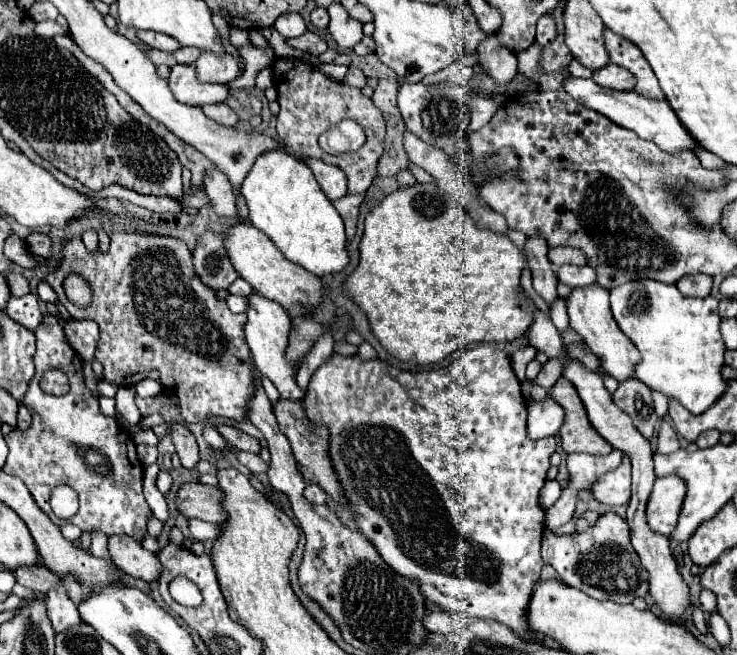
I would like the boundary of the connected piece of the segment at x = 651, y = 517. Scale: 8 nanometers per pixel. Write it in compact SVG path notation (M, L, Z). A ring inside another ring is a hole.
M675 475L657 479L647 501L647 525L655 533L669 535L677 523L681 505L685 499L685 483Z

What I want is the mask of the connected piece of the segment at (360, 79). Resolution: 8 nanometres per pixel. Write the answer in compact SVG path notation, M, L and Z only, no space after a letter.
M349 69L347 77L345 77L345 85L347 85L347 87L357 87L357 89L361 89L361 87L365 87L365 83L367 83L367 79L365 79L365 75L363 75L359 69Z

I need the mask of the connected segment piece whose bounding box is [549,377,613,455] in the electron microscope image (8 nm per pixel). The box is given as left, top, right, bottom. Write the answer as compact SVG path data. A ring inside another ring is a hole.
M559 379L551 391L549 397L559 403L565 411L565 419L561 425L561 447L565 453L601 453L607 455L613 451L613 447L609 443L605 443L605 439L601 439L599 445L599 435L595 433L595 427L589 423L587 415L585 415L585 407L577 395L577 391L573 391L573 385L567 379Z

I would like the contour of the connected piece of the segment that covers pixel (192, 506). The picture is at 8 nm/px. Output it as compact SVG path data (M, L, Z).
M185 483L177 491L177 511L187 519L201 519L209 523L223 523L225 515L221 509L221 491L213 485Z

